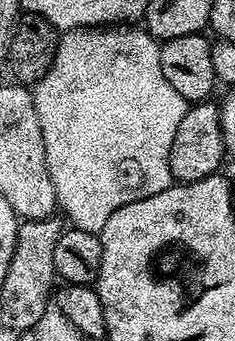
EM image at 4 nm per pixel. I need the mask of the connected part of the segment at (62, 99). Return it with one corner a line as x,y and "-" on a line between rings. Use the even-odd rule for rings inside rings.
136,26
66,30
57,40
57,52
47,73
31,91
42,130
46,165
57,195
56,206
65,210
72,226
84,231
100,233
115,209
165,191
174,182
169,172
169,154
187,104
163,77
158,40
148,31
136,31
133,27

